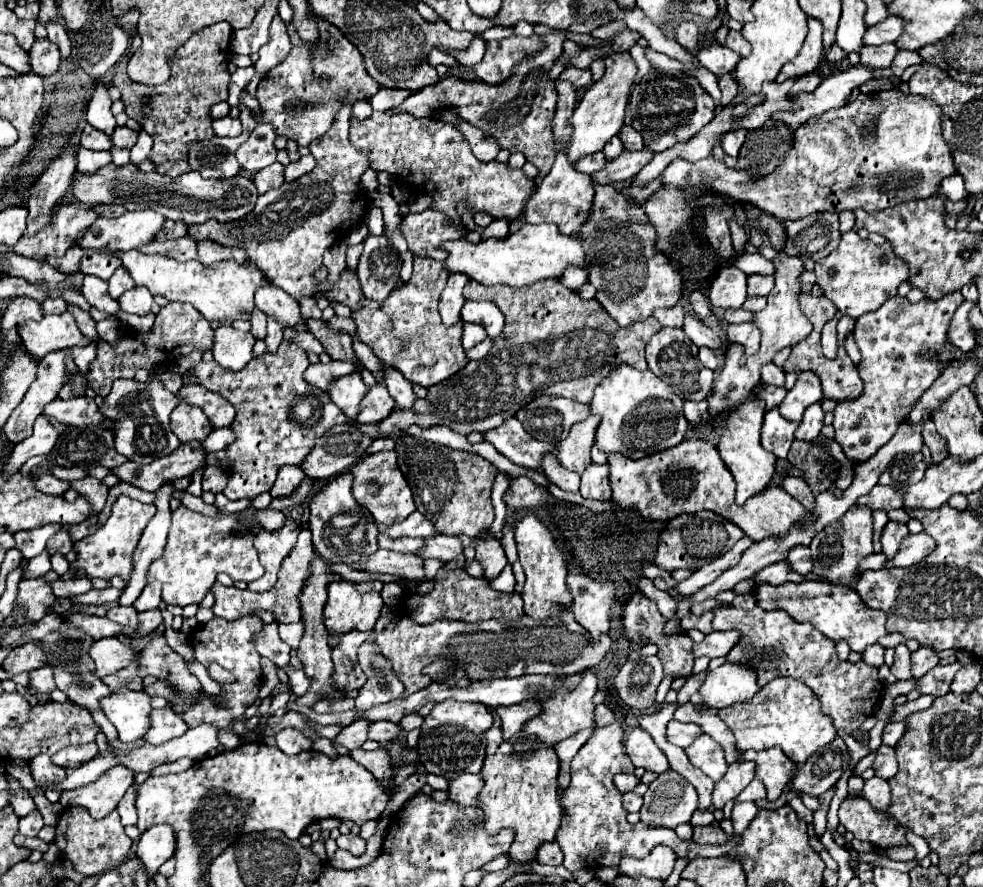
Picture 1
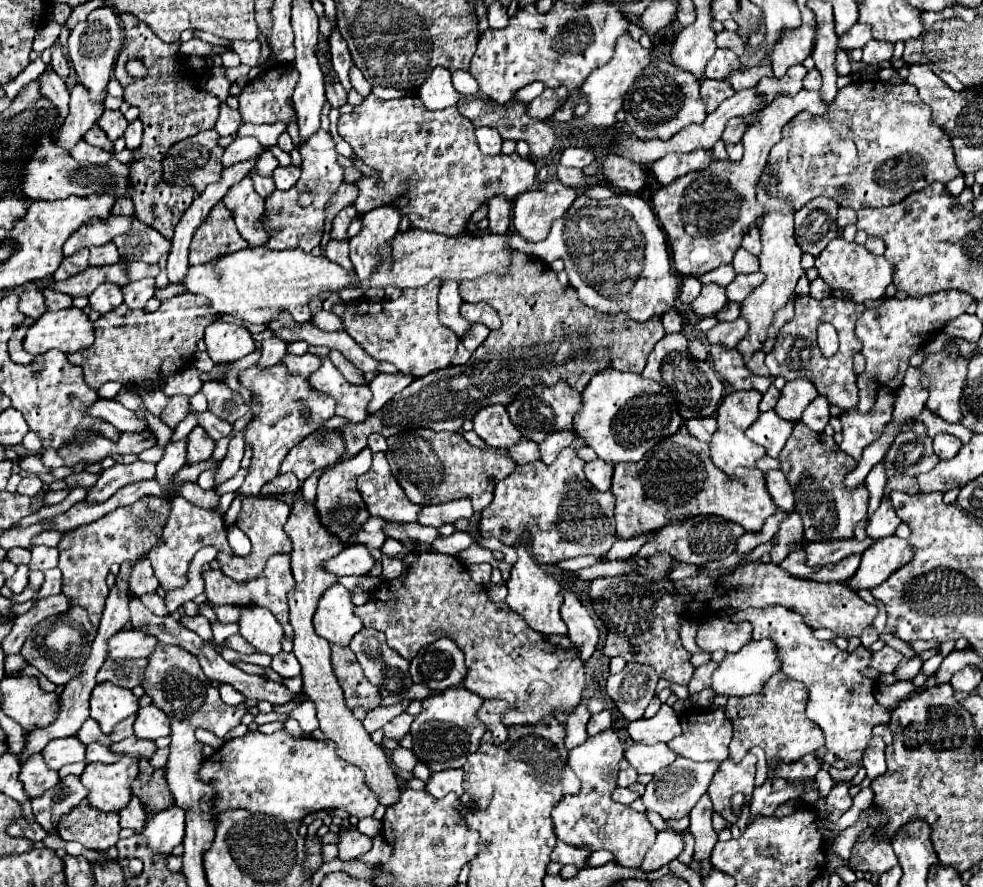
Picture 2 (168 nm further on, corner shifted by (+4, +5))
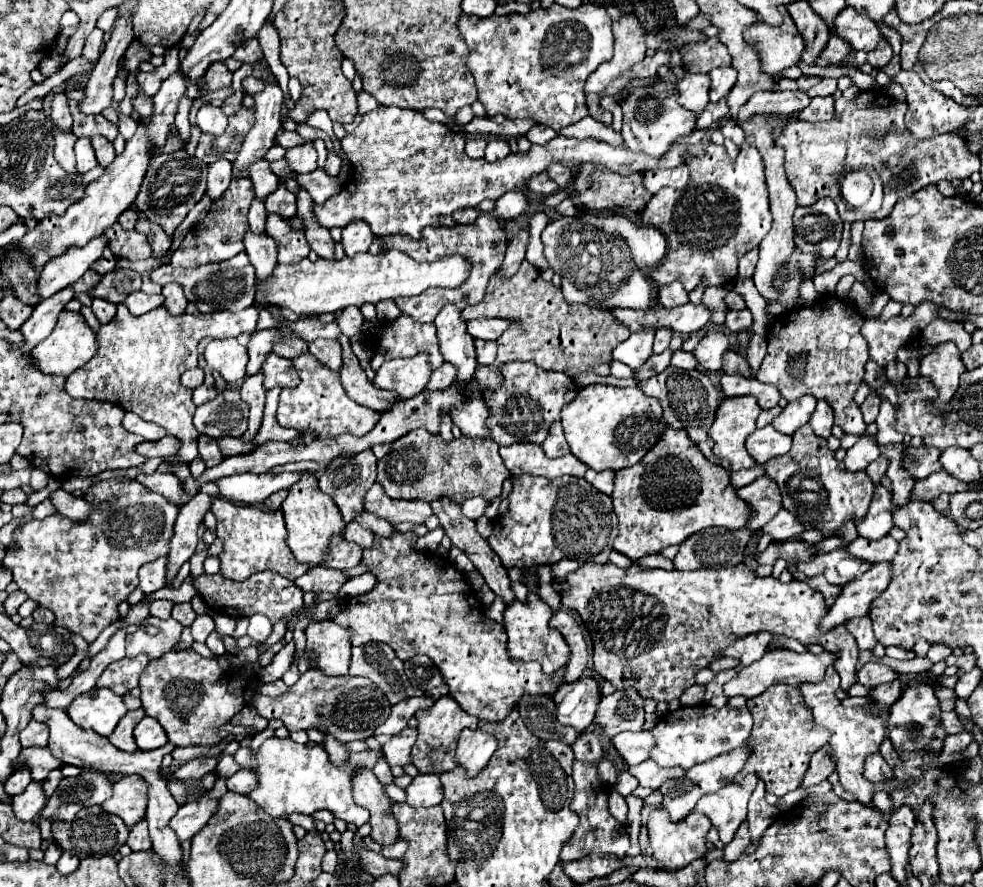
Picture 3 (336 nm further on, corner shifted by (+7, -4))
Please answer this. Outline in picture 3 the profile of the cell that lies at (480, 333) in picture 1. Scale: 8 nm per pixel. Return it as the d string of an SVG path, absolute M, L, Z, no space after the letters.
M475 339L475 351L477 351L477 361L481 365L491 365L495 361L495 353L497 353L497 345L491 341L481 341Z

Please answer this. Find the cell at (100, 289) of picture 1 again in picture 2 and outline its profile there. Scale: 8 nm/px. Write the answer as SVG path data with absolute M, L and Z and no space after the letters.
M100 284L90 296L90 308L98 310L100 314L106 314L110 310L116 310L122 304L122 290L116 284Z

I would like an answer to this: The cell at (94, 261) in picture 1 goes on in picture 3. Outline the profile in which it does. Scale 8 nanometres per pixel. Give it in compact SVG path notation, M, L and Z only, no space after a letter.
M105 249L105 253L95 261L95 265L91 265L91 269L97 271L99 275L105 275L105 273L113 271L115 269L115 255L109 249Z

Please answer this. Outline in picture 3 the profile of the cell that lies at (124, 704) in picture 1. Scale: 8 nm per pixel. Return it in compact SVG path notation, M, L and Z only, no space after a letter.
M95 687L89 693L81 693L81 697L75 697L65 711L79 727L93 729L95 733L109 737L119 719L127 713L127 707L123 699L107 687Z

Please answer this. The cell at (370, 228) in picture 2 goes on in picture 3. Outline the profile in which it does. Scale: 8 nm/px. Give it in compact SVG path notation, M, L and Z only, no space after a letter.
M353 221L353 225L347 225L343 229L343 239L341 239L341 245L345 249L345 253L349 257L361 253L361 251L367 251L369 245L373 243L375 235L371 233L369 225L365 225L365 221Z

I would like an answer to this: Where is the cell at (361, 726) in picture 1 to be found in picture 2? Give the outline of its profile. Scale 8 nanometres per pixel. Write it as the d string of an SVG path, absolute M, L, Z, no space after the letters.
M404 700L404 702L398 702L394 706L386 706L386 708L374 708L366 714L364 718L364 728L368 732L374 732L374 730L380 730L388 720L396 718L398 714L402 714L406 708L408 708L410 700Z

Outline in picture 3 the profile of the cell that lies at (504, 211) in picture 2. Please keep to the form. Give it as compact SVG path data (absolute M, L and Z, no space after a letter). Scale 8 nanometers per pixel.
M505 193L505 197L501 197L501 201L497 201L493 213L501 221L509 221L509 219L519 217L527 209L527 203L529 201L527 201L525 193Z

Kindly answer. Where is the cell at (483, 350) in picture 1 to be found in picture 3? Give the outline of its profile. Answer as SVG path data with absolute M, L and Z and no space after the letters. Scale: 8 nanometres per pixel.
M443 363L441 367L437 367L433 371L433 375L431 375L431 379L429 379L425 389L447 389L453 383L455 373L457 371L455 371L455 367L451 363Z

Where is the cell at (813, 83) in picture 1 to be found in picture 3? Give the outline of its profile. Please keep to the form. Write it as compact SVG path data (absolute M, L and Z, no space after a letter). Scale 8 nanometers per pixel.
M821 79L815 87L811 87L807 91L809 97L827 97L827 95L833 95L837 91L837 81L835 79Z

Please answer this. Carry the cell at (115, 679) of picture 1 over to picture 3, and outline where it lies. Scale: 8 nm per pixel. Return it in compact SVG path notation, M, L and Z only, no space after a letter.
M137 655L135 659L121 659L115 661L113 665L109 665L109 669L105 669L105 673L101 673L101 677L97 679L97 687L107 687L117 695L127 695L133 687L139 685L139 677L147 667L149 657Z

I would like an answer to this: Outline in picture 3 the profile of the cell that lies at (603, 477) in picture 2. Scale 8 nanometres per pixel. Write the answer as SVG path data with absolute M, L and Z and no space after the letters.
M587 469L587 473L585 473L585 481L591 483L597 491L607 493L607 495L613 493L613 477L615 477L615 473L611 469L605 469L599 473L593 469Z

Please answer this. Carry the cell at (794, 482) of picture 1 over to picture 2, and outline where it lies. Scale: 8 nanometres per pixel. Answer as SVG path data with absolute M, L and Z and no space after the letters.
M770 470L766 474L766 484L768 484L770 496L776 502L776 506L780 510L784 510L784 512L792 512L794 506L796 506L796 500L794 500L794 494L792 494L788 478L780 470Z

